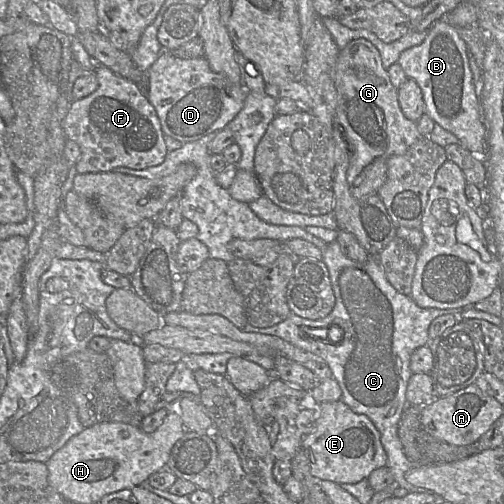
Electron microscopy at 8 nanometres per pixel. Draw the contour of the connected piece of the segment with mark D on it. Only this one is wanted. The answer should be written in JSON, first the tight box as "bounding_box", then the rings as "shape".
{"bounding_box":[138,50,250,143],"shape":[[[166,50],[143,72],[138,86],[155,108],[164,135],[182,143],[224,129],[243,108],[250,91],[244,83],[231,83],[223,75],[213,72],[204,56],[181,59]]]}

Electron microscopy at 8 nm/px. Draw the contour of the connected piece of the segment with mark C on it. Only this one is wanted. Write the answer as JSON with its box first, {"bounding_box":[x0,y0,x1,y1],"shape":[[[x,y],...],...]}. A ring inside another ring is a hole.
{"bounding_box":[242,240,475,493],"shape":[[[337,240],[327,244],[322,253],[322,261],[328,268],[335,295],[335,306],[326,317],[312,320],[291,312],[284,321],[274,326],[257,328],[248,323],[242,330],[280,337],[311,356],[323,359],[339,384],[341,400],[353,412],[366,415],[379,431],[380,441],[387,455],[386,467],[397,485],[409,493],[431,492],[406,480],[406,473],[414,465],[404,454],[398,436],[398,423],[406,406],[406,390],[412,376],[410,357],[417,348],[430,342],[429,326],[434,319],[445,314],[459,314],[475,307],[422,308],[411,296],[400,293],[388,281],[379,255],[368,254],[367,261],[354,261],[343,254]],[[332,323],[337,323],[344,330],[336,333],[336,329],[327,329]]]}

